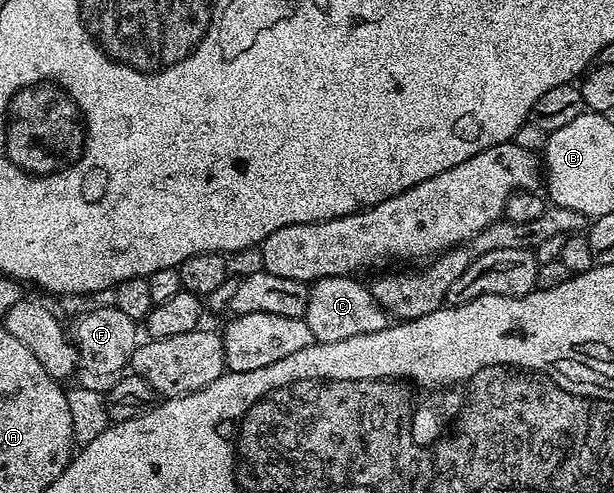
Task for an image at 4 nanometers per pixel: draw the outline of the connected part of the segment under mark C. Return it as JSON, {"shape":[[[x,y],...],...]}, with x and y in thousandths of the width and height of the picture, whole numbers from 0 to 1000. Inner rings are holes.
{"shape":[[[573,560],[520,564],[503,576],[503,602],[495,649],[507,661],[507,677],[518,698],[559,694],[559,686],[578,686],[578,677],[611,677],[611,669],[634,663],[637,643],[607,600],[599,582]]]}

